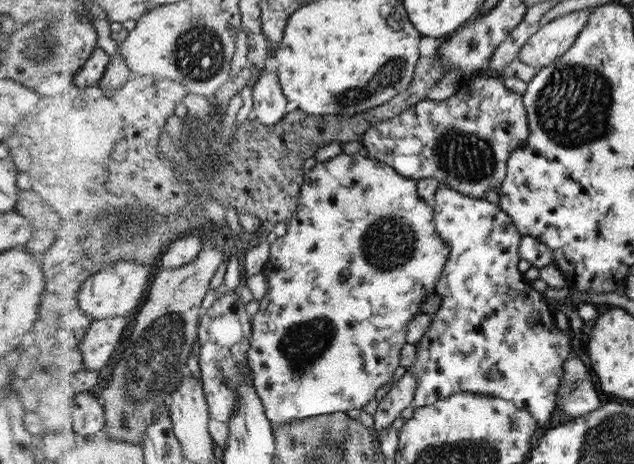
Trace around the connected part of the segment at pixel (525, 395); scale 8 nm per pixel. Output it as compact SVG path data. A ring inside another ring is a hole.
M441 185L436 190L431 206L437 234L449 246L450 254L435 291L441 297L441 304L431 315L431 324L416 345L415 364L408 369L418 378L411 405L415 409L429 406L459 392L484 397L500 396L529 411L538 423L546 424L557 407L556 392L560 388L562 366L570 358L571 337L556 327L548 305L518 271L522 235L499 204L490 203L485 198L471 198Z

